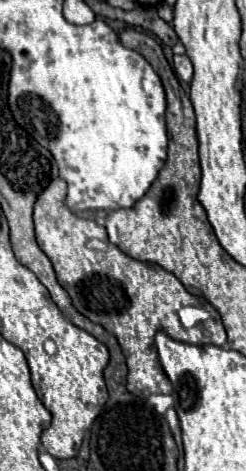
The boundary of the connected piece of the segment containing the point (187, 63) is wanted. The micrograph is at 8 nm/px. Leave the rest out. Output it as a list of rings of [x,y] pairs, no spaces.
[[[175,56],[173,64],[175,64],[175,70],[181,76],[181,80],[191,82],[191,78],[193,78],[193,64],[191,64],[191,60],[187,56]]]

